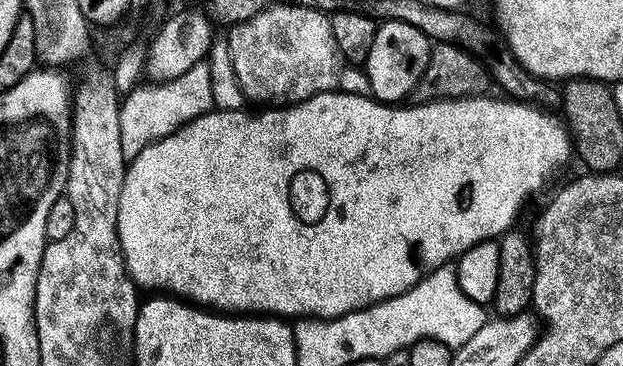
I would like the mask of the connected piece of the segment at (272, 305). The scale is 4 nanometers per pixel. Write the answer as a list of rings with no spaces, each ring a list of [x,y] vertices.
[[[333,89],[324,91],[321,95],[310,97],[301,103],[294,103],[291,107],[277,107],[275,109],[260,109],[257,115],[251,115],[248,109],[242,111],[218,111],[211,110],[206,115],[199,115],[194,121],[182,125],[174,133],[146,145],[138,157],[127,164],[122,181],[122,193],[118,201],[118,237],[120,238],[120,248],[124,254],[124,264],[128,270],[128,276],[136,283],[137,288],[148,290],[148,293],[167,293],[172,297],[179,297],[201,309],[211,309],[217,313],[255,313],[260,317],[311,317],[313,319],[336,319],[340,315],[345,315],[351,311],[360,311],[364,307],[372,307],[376,303],[381,303],[387,299],[398,297],[415,285],[425,275],[436,271],[439,267],[451,264],[453,260],[470,250],[472,246],[478,245],[484,240],[495,240],[506,231],[513,230],[516,218],[520,215],[520,210],[524,207],[524,202],[531,195],[536,195],[544,187],[544,182],[555,173],[559,167],[564,167],[574,155],[571,138],[568,128],[555,114],[541,109],[539,106],[522,103],[507,97],[500,99],[488,99],[487,94],[473,95],[471,99],[434,99],[431,101],[420,101],[417,107],[404,107],[408,105],[389,105],[381,103],[379,99],[374,99],[368,95],[347,95],[344,91]]]

